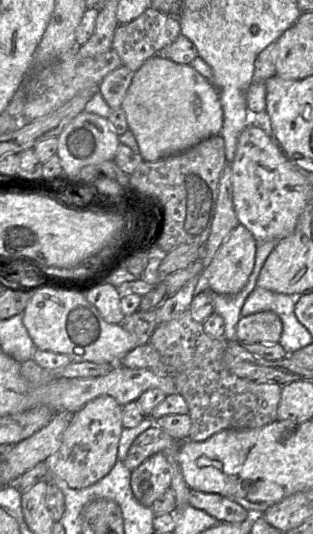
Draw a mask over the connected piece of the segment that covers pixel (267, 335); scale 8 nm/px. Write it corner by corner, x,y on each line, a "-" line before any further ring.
272,311
240,317
236,333
240,343
276,344
282,334
282,321

